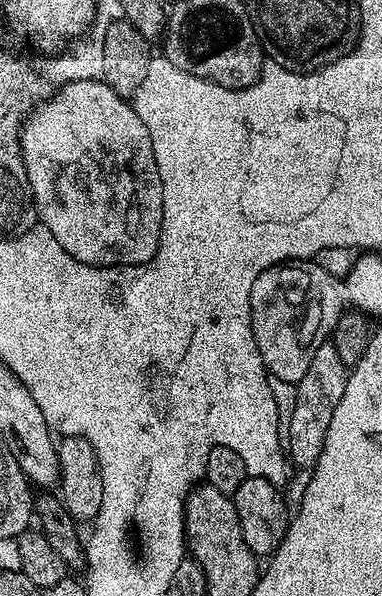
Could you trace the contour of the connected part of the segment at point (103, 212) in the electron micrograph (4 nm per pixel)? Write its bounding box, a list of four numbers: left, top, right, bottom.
[19,78,163,266]

